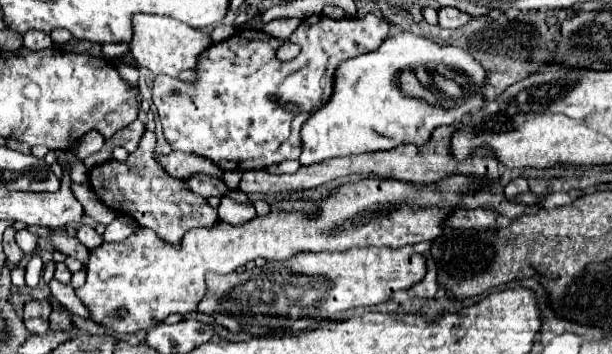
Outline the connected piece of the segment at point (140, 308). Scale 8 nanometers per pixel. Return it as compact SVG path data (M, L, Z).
M459 175L447 177L447 181L441 181L439 185L423 185L423 187L399 179L373 179L373 177L359 179L355 183L333 189L325 199L319 201L313 217L305 217L299 211L273 209L271 213L263 217L257 215L243 225L217 221L215 225L211 225L211 229L189 229L183 235L183 241L179 243L177 249L173 245L167 245L167 241L163 241L157 233L151 233L151 229L139 227L125 241L103 243L91 251L91 257L87 261L87 281L81 289L77 289L77 297L91 311L93 321L111 327L119 333L137 333L163 323L163 319L169 315L185 317L193 313L197 305L191 303L199 303L207 293L203 279L207 271L231 273L237 267L257 257L263 257L267 261L269 259L287 261L289 257L303 251L335 253L335 251L347 251L351 247L371 247L371 245L399 249L405 245L417 245L421 241L433 241L443 233L443 223L447 221L449 211L457 211L463 205L463 195L479 193L487 185L489 181L479 181L479 177L459 177Z

